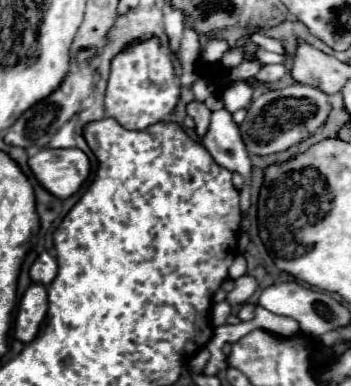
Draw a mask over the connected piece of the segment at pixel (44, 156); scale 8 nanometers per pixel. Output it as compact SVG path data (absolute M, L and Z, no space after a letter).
M44 149L28 159L36 179L58 199L74 195L90 177L90 159L80 149Z

